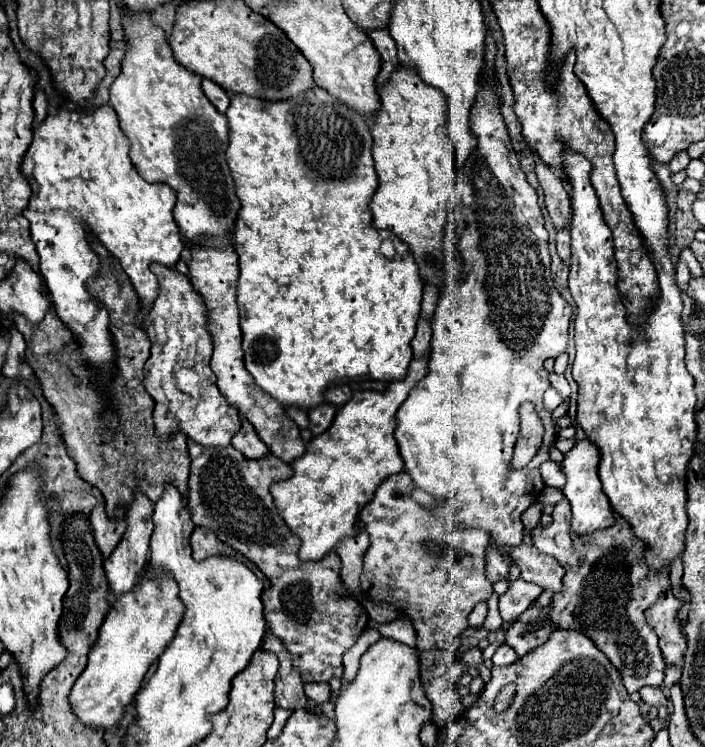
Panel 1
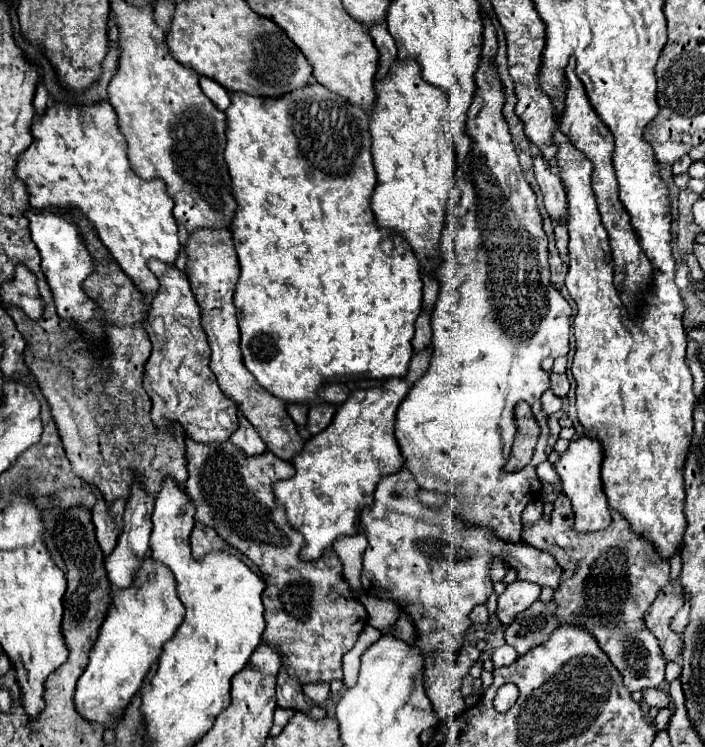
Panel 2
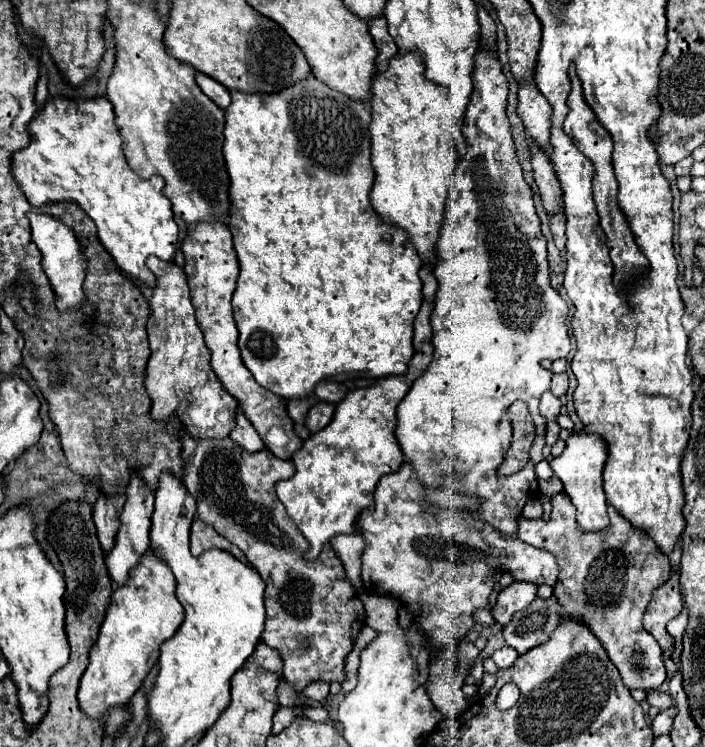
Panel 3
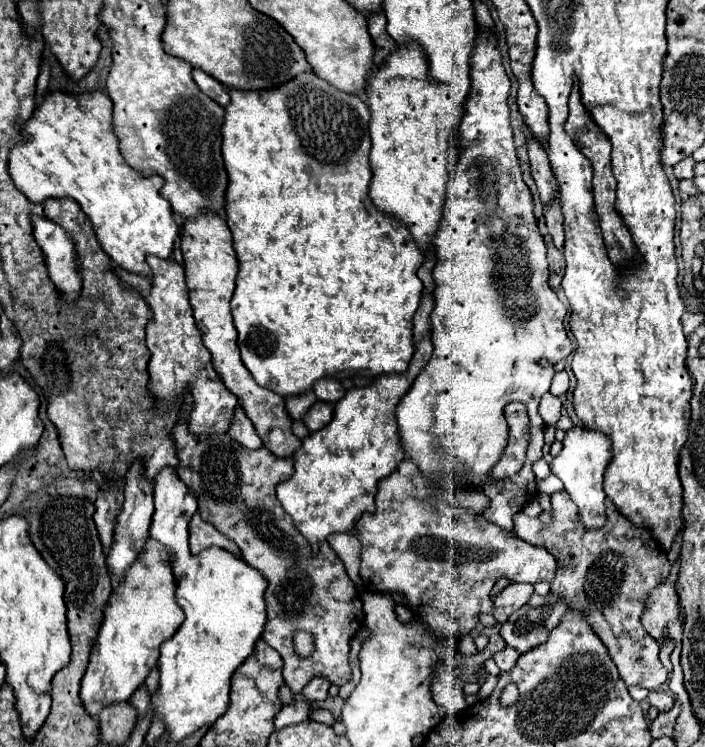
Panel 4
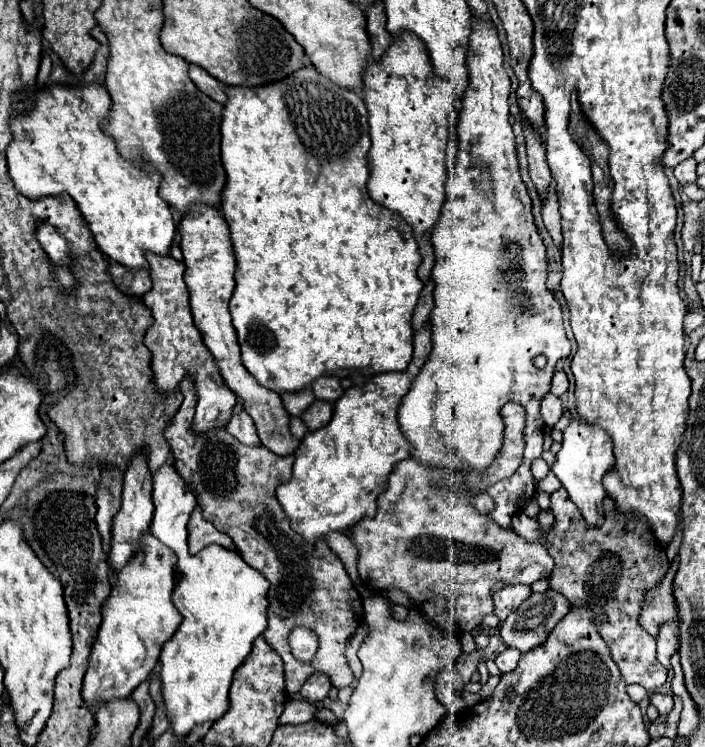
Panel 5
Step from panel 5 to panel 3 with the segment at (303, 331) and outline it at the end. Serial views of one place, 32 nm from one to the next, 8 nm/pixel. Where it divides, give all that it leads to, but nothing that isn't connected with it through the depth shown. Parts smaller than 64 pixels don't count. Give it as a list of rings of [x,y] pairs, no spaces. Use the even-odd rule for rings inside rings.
[[[314,76],[304,80],[304,84],[294,84],[276,96],[256,96],[244,92],[232,92],[232,104],[226,108],[226,128],[224,128],[224,160],[230,174],[230,194],[232,194],[232,218],[230,232],[234,236],[234,250],[240,262],[240,276],[236,282],[232,306],[234,318],[240,332],[240,350],[244,366],[252,372],[256,382],[274,392],[284,400],[302,400],[314,396],[314,388],[328,378],[344,372],[368,372],[372,378],[402,376],[408,370],[408,362],[414,354],[414,318],[422,306],[422,280],[418,276],[420,258],[412,248],[412,242],[400,228],[380,224],[374,208],[370,204],[370,190],[374,184],[374,168],[370,162],[370,110],[342,96]]]

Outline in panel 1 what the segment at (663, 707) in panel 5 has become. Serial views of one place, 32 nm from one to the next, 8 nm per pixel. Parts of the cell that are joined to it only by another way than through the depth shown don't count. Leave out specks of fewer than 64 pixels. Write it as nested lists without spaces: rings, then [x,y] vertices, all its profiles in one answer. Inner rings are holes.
[[[644,686],[638,690],[640,692],[640,698],[650,704],[650,706],[666,706],[668,704],[668,698],[666,694],[660,690],[660,688],[654,688],[654,686]]]

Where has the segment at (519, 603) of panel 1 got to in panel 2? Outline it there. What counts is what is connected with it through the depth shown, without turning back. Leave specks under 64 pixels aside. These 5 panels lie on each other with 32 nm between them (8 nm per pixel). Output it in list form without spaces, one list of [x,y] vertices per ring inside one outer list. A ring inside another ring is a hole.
[[[524,580],[508,584],[506,592],[498,596],[498,618],[502,624],[510,624],[520,612],[524,612],[540,596],[540,586]]]

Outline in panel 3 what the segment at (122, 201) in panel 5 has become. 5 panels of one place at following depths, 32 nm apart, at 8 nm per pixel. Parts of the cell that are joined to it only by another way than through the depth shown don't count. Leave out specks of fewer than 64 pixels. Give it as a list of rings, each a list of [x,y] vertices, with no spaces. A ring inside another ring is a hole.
[[[106,98],[96,100],[50,100],[30,122],[30,144],[16,152],[12,160],[12,172],[16,182],[22,186],[30,206],[44,206],[52,202],[74,202],[78,204],[98,228],[98,238],[102,246],[112,254],[120,270],[124,270],[130,278],[140,282],[142,286],[154,290],[156,278],[148,270],[148,256],[158,256],[164,262],[172,262],[178,250],[178,224],[174,222],[172,202],[164,196],[164,180],[150,178],[142,180],[132,172],[126,162],[122,136],[114,124],[114,110]]]

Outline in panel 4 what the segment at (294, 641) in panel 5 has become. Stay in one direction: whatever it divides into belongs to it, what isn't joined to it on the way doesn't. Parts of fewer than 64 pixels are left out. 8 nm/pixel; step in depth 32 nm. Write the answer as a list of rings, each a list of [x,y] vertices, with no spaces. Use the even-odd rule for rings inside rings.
[[[298,632],[296,634],[296,652],[302,654],[302,656],[312,652],[312,636],[308,636],[304,632]]]

